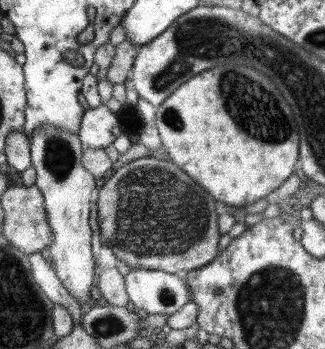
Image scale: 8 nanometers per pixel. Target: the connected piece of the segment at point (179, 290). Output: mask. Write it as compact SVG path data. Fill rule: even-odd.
M131 269L125 276L125 288L130 302L135 304L134 310L145 310L148 314L173 316L192 298L184 281L160 270Z

